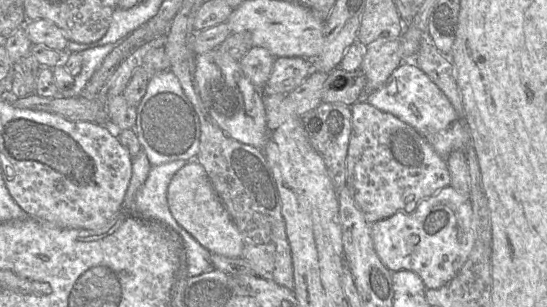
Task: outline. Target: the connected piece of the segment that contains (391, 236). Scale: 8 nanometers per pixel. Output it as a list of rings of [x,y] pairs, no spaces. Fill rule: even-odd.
[[[450,185],[421,200],[410,213],[398,212],[371,224],[374,249],[384,266],[392,272],[407,270],[416,273],[426,289],[439,289],[457,275],[475,246],[476,232],[476,219],[470,195],[462,195]]]

